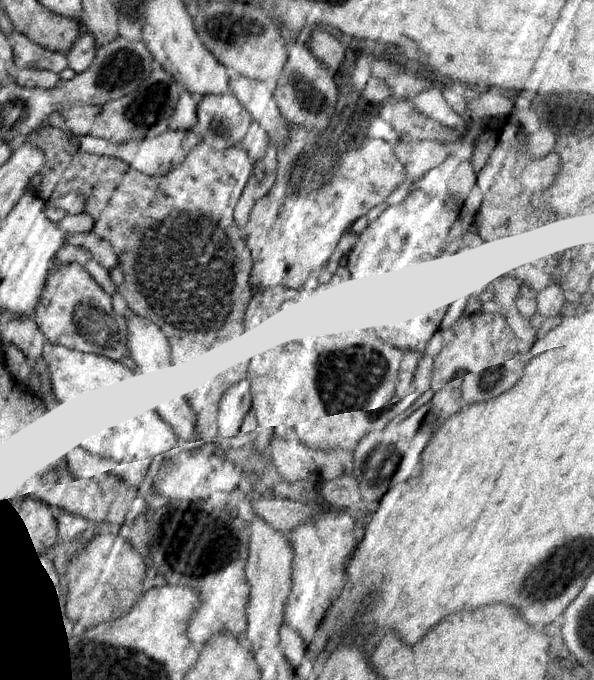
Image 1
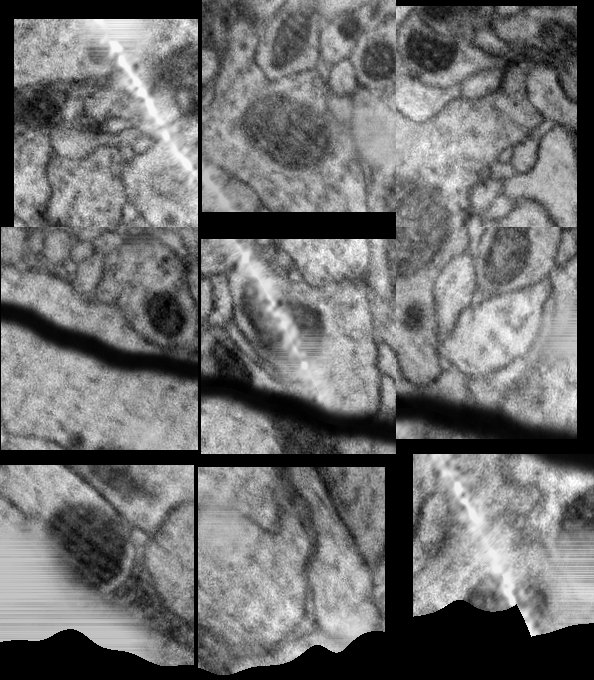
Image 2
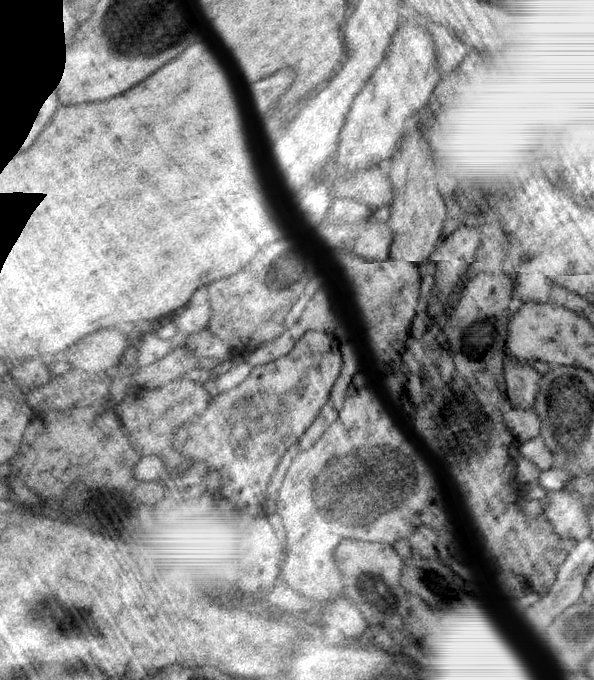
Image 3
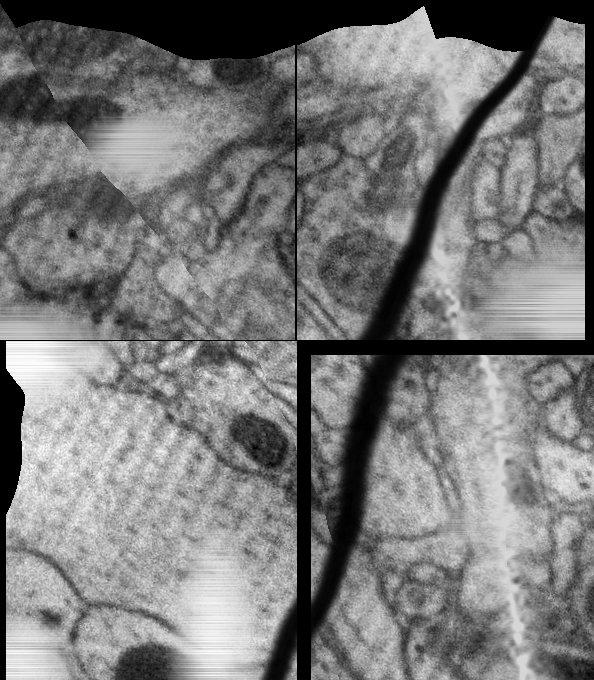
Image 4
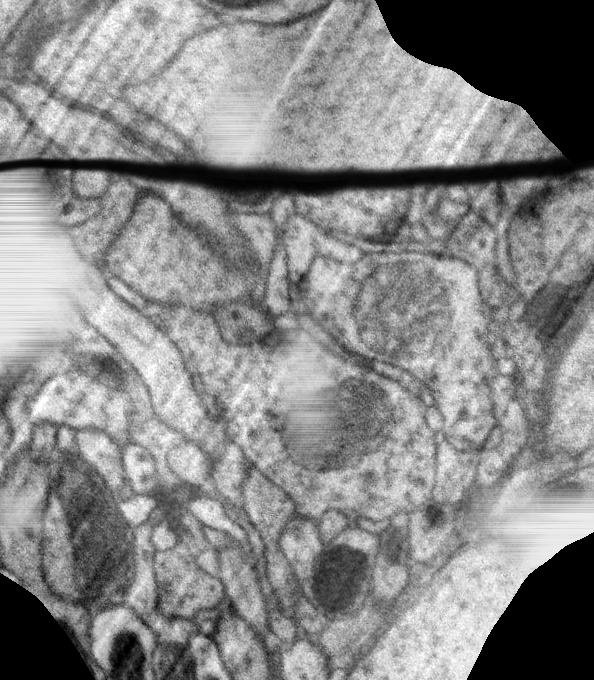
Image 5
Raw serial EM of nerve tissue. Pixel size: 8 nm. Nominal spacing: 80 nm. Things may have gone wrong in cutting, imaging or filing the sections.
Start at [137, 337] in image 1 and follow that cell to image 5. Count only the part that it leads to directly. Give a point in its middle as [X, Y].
[103, 453]

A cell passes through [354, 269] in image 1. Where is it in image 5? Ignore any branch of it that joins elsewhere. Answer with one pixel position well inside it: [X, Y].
[427, 314]

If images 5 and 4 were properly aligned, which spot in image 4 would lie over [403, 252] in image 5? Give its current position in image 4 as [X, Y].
[208, 330]

